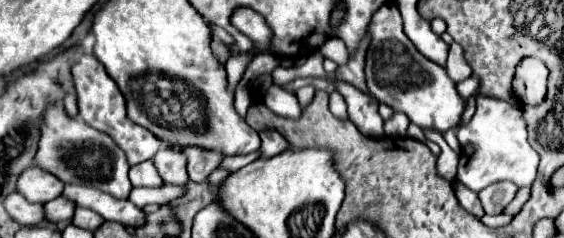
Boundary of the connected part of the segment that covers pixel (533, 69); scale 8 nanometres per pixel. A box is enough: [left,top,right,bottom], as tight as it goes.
[514,59,548,105]

